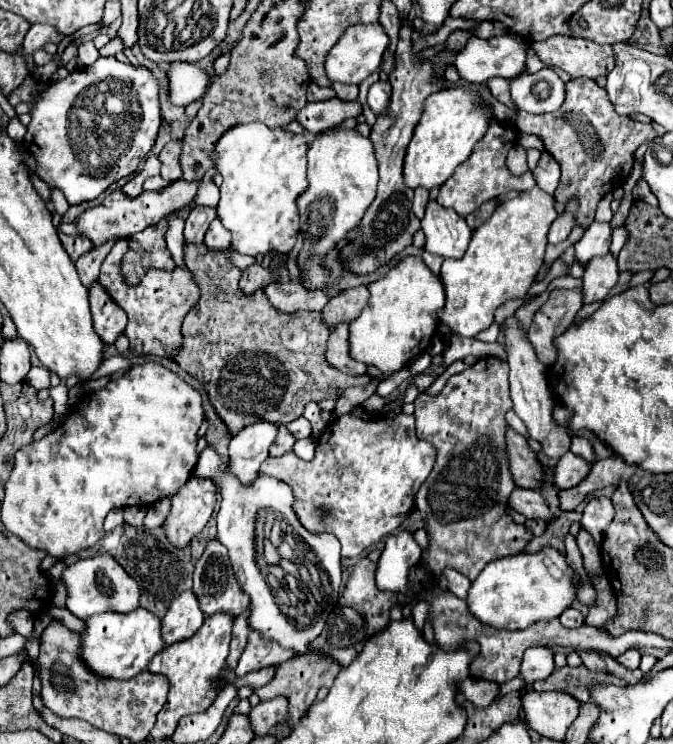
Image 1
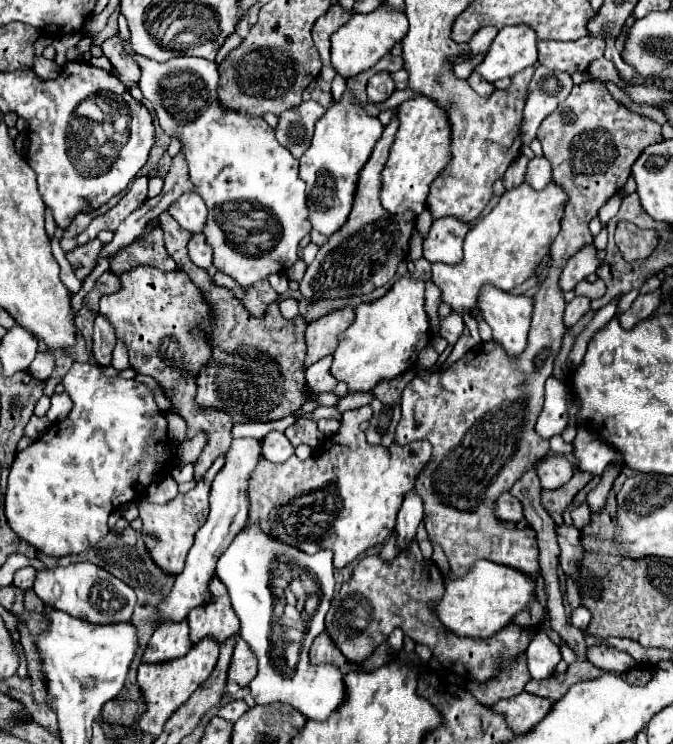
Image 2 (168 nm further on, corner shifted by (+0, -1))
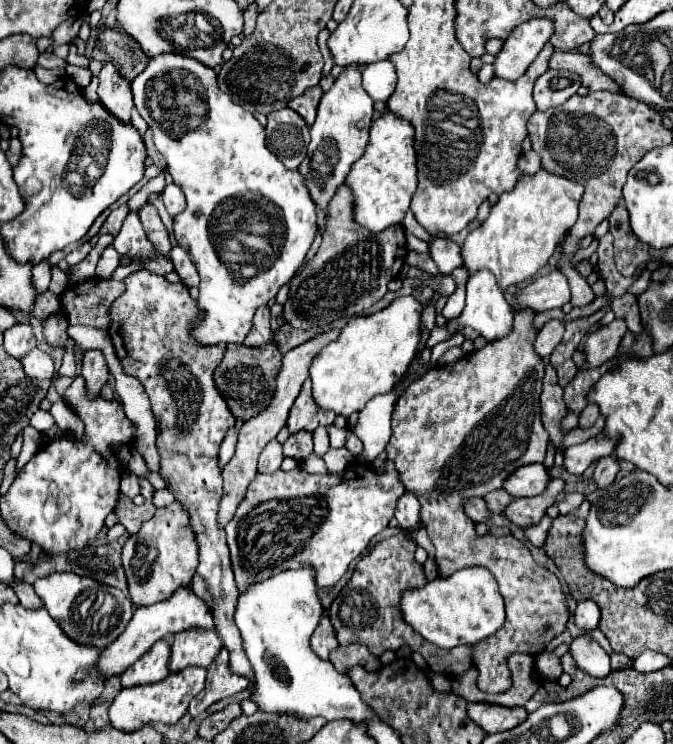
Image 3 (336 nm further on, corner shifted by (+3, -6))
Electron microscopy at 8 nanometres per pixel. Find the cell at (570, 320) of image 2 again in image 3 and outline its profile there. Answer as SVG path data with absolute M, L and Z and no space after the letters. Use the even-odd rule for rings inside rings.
M551 319L545 323L545 327L541 327L537 341L535 341L535 351L541 357L549 357L551 351L559 345L561 337L565 333L565 323L561 319Z

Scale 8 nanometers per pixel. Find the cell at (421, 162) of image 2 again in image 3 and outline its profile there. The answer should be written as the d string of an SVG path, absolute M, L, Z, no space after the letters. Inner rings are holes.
M387 109L377 121L373 121L369 145L355 167L351 167L345 183L353 189L355 219L363 223L363 227L367 227L369 231L383 231L391 225L401 223L419 185L413 125Z

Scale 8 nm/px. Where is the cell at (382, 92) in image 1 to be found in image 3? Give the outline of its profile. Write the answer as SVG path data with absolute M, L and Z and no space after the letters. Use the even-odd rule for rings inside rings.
M387 59L371 63L363 71L363 89L369 93L369 97L373 101L383 101L385 103L395 91L395 83L397 83L395 67Z

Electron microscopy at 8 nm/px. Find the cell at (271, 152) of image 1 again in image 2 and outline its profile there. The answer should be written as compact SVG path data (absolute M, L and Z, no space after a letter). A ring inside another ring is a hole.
M130 44L124 46L134 54L136 64L142 70L138 88L144 98L150 100L154 116L160 128L182 144L182 154L188 162L190 180L196 186L196 194L202 196L208 208L208 222L204 226L206 242L214 250L214 266L228 274L242 290L254 286L254 282L266 280L270 274L284 274L298 260L298 244L310 234L312 226L308 220L306 206L306 184L298 178L298 160L276 142L274 130L264 122L264 118L252 118L250 114L238 114L230 110L220 110L218 102L218 66L216 62L204 58L178 56L166 62L148 60L138 56Z

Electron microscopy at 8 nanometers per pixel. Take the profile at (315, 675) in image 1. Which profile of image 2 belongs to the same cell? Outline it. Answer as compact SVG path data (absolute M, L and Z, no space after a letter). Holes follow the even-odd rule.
M326 630L322 634L318 634L312 642L310 648L310 660L312 664L334 664L340 670L350 670L348 660L340 654L340 650L334 646L332 638L326 634ZM346 666L346 668L344 668Z

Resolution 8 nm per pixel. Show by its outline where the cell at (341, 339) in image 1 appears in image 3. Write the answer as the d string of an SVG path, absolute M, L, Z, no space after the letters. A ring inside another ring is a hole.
M307 379L301 387L299 397L295 399L291 411L289 411L289 421L287 427L291 433L297 433L301 429L307 431L315 431L319 425L329 425L335 421L335 413L333 411L325 411L321 407L317 407L315 399L313 399L313 389L311 389L311 379Z

